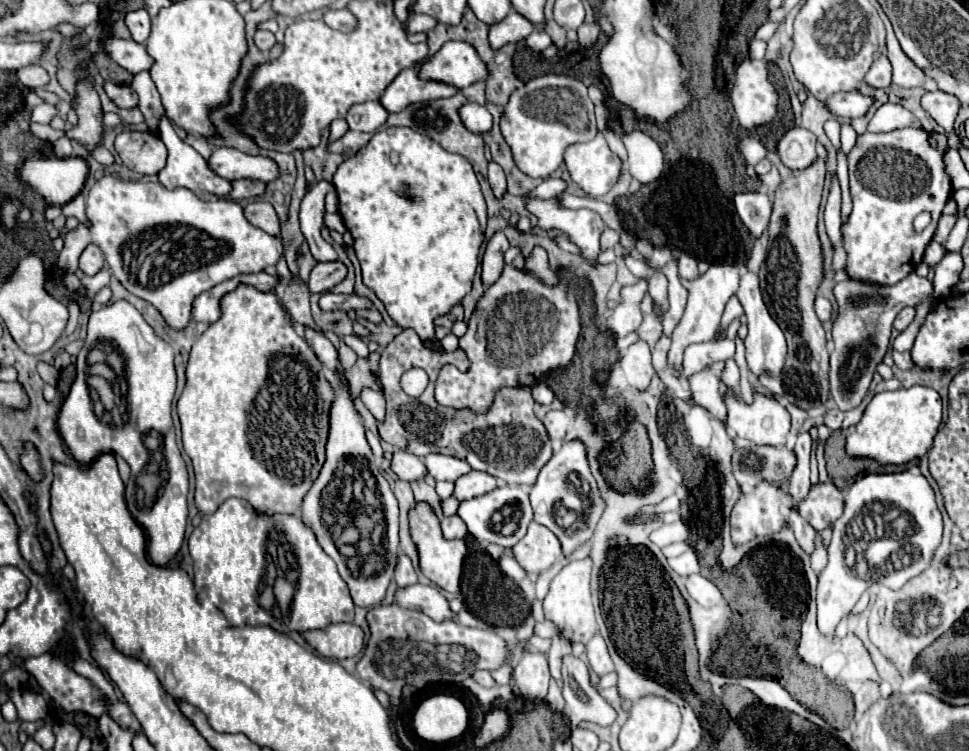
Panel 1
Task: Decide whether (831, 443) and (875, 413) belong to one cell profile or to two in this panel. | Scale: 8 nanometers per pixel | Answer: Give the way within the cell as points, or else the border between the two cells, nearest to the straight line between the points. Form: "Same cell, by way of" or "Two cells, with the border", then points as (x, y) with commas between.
Two cells, with the border (846, 431), (846, 454), (852, 458), (875, 460), (882, 466), (888, 464), (901, 466), (912, 463)

